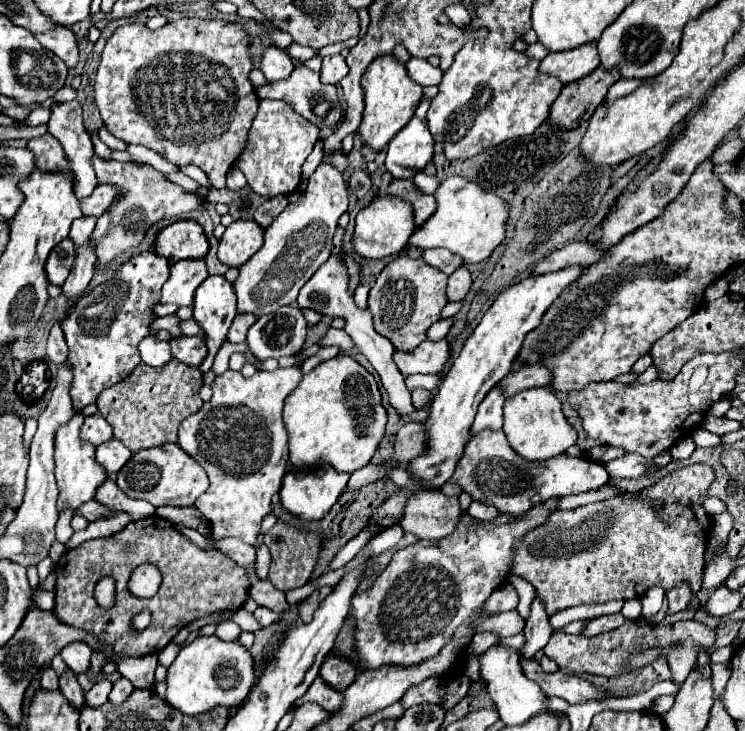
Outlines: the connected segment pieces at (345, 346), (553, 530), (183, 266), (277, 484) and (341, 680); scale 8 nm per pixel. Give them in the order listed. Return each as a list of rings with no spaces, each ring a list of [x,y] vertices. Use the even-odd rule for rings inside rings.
[[[330,329],[322,339],[320,339],[320,345],[322,347],[328,347],[328,345],[338,345],[342,351],[352,351],[356,345],[350,341],[350,337],[346,337],[346,331],[344,329]]]
[[[694,463],[672,471],[652,487],[638,493],[624,493],[606,501],[552,513],[546,525],[530,531],[526,541],[518,545],[518,557],[514,557],[512,571],[536,587],[538,595],[546,603],[548,615],[576,605],[594,605],[612,599],[640,599],[652,587],[672,589],[684,579],[690,581],[692,591],[700,591],[704,549],[712,529],[712,519],[702,503],[708,497],[714,479],[714,469],[708,463]]]
[[[178,261],[170,267],[170,277],[162,287],[160,303],[186,307],[194,303],[194,291],[208,277],[204,261]]]
[[[278,367],[276,371],[256,371],[250,379],[238,371],[228,369],[212,381],[212,399],[204,401],[198,413],[186,417],[178,429],[178,445],[204,467],[210,479],[210,487],[198,497],[194,506],[212,522],[212,533],[216,539],[236,537],[248,545],[256,545],[256,537],[262,519],[270,513],[274,493],[280,491],[282,479],[288,471],[288,441],[282,423],[282,403],[298,387],[302,379],[300,367]]]
[[[328,657],[322,663],[320,669],[320,677],[336,691],[346,691],[348,685],[354,683],[356,679],[356,667],[352,663],[348,663],[346,659],[338,659],[338,657]]]

